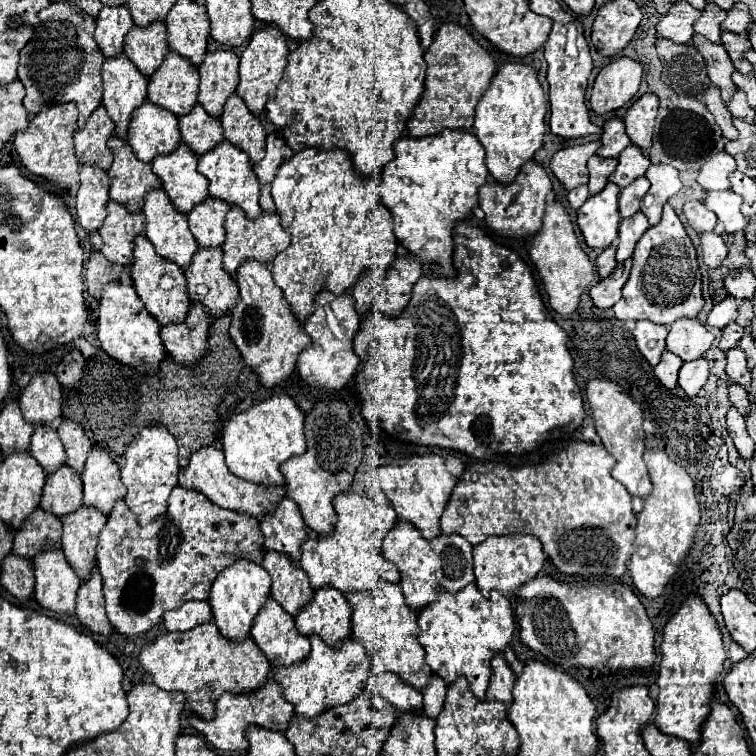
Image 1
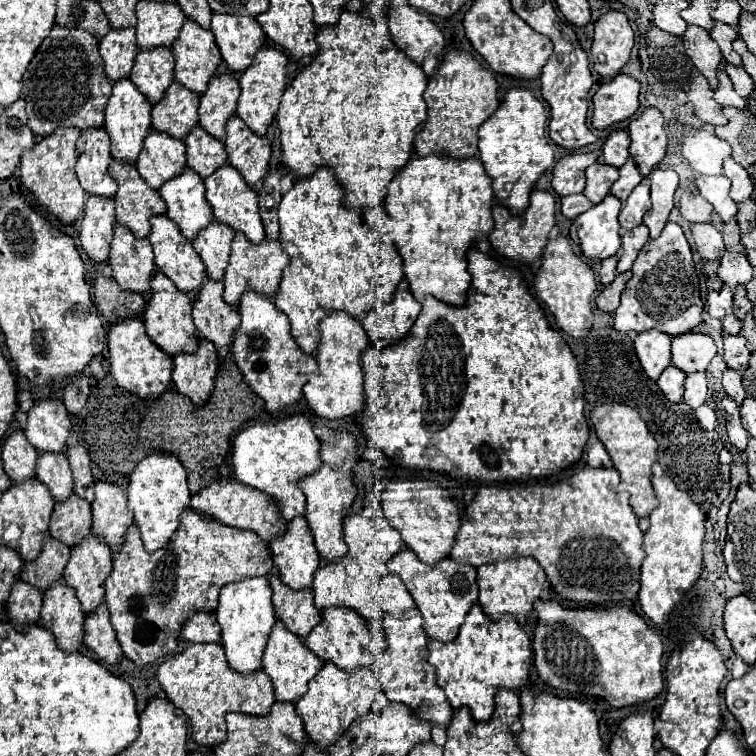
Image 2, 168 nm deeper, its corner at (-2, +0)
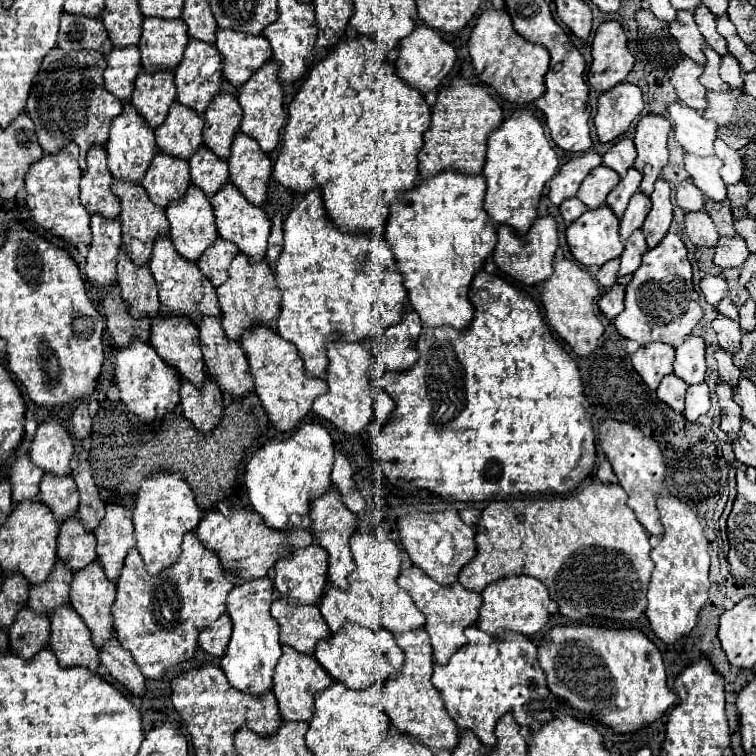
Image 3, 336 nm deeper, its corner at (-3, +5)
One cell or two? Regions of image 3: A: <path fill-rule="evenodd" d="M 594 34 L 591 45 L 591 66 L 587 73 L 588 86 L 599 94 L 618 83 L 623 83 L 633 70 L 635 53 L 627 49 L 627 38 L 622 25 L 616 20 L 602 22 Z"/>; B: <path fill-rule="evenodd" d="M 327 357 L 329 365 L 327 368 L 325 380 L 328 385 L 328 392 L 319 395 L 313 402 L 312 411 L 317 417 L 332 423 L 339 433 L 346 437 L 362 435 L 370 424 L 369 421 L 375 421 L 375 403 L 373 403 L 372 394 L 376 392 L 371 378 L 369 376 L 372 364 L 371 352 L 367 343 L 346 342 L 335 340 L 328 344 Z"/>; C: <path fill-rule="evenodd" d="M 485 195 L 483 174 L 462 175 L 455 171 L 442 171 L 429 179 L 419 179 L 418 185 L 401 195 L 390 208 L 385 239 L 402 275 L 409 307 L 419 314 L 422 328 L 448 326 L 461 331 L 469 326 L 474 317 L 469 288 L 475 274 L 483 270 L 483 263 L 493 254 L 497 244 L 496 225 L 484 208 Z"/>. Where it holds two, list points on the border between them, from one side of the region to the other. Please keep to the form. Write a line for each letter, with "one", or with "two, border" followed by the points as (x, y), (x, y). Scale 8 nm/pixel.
A: one
B: one
C: one

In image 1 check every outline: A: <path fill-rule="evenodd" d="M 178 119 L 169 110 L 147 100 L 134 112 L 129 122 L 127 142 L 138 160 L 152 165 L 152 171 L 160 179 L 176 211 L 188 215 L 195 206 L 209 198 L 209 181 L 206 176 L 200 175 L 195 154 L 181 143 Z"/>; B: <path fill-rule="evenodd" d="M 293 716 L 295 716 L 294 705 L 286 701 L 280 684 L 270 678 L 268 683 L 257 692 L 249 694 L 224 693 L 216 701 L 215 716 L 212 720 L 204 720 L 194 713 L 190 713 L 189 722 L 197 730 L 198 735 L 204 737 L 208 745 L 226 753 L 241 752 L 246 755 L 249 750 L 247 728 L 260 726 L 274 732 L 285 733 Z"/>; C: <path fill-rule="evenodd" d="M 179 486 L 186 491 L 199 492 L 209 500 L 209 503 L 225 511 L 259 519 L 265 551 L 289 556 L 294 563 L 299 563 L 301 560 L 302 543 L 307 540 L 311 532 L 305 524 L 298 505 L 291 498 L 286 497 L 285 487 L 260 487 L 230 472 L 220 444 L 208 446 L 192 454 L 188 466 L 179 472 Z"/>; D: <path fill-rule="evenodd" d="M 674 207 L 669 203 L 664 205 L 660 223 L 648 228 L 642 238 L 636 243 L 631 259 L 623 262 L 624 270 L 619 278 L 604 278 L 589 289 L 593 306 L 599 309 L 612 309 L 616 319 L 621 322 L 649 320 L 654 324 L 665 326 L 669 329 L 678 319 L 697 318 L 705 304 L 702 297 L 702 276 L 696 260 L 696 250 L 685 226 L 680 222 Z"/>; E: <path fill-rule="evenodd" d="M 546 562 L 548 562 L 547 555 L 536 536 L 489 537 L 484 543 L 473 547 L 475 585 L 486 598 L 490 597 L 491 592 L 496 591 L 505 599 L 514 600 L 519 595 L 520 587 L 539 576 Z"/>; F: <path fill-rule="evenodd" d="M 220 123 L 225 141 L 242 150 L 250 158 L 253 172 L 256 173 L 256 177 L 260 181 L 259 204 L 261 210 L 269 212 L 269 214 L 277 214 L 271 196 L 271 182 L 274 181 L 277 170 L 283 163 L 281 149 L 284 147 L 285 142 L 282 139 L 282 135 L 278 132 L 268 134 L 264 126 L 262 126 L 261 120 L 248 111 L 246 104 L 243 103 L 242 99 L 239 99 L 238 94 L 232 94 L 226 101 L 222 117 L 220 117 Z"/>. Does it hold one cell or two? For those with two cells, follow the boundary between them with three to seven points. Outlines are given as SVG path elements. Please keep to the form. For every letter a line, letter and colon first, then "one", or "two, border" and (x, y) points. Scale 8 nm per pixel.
A: two, border (181, 143), (173, 151), (158, 155), (151, 163)
B: one
C: two, border (285, 496), (273, 512), (265, 515), (260, 520)
D: two, border (631, 259), (632, 264), (629, 275), (621, 287), (619, 298), (611, 308)
E: one
F: two, border (267, 133), (265, 153), (253, 165)

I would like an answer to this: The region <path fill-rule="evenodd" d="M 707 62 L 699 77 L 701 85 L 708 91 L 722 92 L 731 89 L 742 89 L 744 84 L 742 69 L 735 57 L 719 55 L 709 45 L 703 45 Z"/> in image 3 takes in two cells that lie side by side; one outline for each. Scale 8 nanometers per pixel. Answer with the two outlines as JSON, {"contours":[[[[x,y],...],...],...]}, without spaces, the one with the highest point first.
{"contours":[[[[703,45],[703,53],[707,62],[704,63],[704,70],[699,77],[701,85],[708,91],[722,92],[730,89],[725,82],[721,80],[719,75],[719,67],[722,56],[712,49],[709,45]]],[[[727,54],[722,56],[719,67],[719,75],[721,80],[726,83],[731,89],[742,89],[744,84],[742,69],[735,57]]]]}

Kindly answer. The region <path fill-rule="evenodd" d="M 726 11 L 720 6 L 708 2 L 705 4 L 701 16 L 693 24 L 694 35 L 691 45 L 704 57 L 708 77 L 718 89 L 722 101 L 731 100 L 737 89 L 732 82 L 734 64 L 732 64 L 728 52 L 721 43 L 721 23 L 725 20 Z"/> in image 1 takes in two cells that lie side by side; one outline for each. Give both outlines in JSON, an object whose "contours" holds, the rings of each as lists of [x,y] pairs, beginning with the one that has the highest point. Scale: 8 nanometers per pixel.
{"contours":[[[[708,2],[705,4],[701,16],[693,24],[695,33],[705,36],[705,38],[714,43],[721,44],[721,23],[725,20],[726,11],[720,6]]],[[[694,33],[691,45],[695,46],[696,51],[704,57],[708,77],[711,83],[720,89],[722,101],[729,102],[737,87],[732,82],[734,64],[728,57],[723,43],[714,44],[708,41],[705,36]]]]}

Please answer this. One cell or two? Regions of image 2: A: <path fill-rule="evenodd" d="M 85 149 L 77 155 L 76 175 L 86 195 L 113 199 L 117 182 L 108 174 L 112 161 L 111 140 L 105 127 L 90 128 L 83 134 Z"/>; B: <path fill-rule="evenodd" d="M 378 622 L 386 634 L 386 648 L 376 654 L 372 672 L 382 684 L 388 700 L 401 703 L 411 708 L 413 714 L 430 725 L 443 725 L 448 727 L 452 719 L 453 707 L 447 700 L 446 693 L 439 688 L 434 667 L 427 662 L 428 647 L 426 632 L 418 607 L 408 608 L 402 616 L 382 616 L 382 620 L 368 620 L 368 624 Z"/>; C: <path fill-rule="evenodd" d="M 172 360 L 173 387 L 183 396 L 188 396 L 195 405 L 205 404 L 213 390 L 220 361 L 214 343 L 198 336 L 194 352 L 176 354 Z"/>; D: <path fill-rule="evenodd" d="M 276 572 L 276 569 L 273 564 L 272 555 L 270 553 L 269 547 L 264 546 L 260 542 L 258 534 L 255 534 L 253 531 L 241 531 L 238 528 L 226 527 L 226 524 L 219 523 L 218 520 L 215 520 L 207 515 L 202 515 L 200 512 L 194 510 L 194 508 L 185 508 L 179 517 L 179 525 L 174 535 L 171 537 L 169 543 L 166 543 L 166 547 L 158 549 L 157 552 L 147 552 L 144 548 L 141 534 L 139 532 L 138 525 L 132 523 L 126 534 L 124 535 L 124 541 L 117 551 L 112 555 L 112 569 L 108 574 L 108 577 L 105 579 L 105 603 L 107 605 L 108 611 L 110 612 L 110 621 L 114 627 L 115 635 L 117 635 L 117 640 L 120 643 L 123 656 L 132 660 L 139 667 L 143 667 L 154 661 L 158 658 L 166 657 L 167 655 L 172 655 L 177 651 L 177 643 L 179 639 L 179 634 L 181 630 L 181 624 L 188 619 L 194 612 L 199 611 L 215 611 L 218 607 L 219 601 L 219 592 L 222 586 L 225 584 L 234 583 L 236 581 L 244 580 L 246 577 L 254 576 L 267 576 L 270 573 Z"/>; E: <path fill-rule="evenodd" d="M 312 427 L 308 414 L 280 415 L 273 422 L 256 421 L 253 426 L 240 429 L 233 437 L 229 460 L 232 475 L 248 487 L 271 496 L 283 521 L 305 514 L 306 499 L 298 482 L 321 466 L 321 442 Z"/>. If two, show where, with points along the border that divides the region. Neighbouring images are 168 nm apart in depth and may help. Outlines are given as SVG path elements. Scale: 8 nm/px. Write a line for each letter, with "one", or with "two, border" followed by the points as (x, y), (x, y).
A: one
B: one
C: one
D: one
E: one

